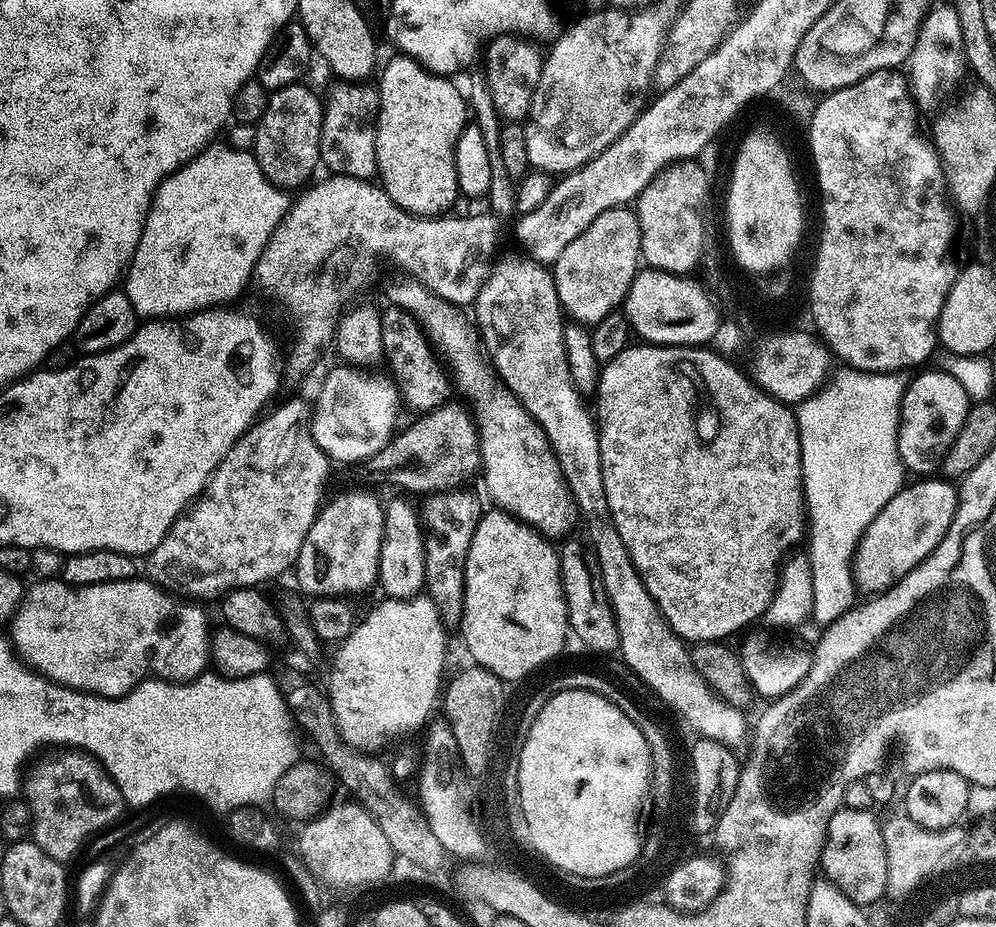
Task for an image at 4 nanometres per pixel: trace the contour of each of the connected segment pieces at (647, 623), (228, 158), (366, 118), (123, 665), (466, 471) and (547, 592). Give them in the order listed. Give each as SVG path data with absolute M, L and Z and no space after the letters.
M530 258L523 259L499 261L495 265L475 298L474 320L497 377L546 433L579 519L580 516L584 519L584 528L588 531L586 540L596 553L596 561L602 574L602 586L606 586L608 601L614 610L620 639L618 656L628 663L629 670L657 696L653 697L661 705L672 712L680 708L681 712L688 716L688 720L692 721L696 728L700 728L701 732L705 732L707 737L716 739L718 743L725 744L733 750L741 750L740 748L747 746L748 736L750 740L750 720L744 717L745 713L741 709L728 704L716 695L710 685L702 679L691 660L689 645L668 625L666 618L658 610L654 598L650 598L650 590L646 590L626 550L626 542L622 542L622 534L618 534L618 526L614 526L614 518L610 514L602 481L599 427L593 413L584 408L585 399L573 381L569 362L566 360L564 338L566 318L558 298L555 275L545 265Z
M212 142L204 148L190 162L180 165L176 171L164 178L164 181L156 187L156 193L152 196L152 205L144 219L144 229L142 238L138 242L138 250L134 250L132 263L126 269L126 275L122 280L122 290L130 298L134 306L137 317L140 318L179 318L190 316L193 312L202 312L206 308L227 305L244 287L248 284L248 279L253 279L256 271L256 263L262 254L264 247L271 242L272 235L279 227L290 207L290 196L283 188L273 184L264 175L262 166L256 161L252 152L247 152L241 148L234 148L227 142Z
M340 82L335 85L337 88L333 90L329 100L324 104L324 121L322 122L322 138L320 139L320 162L329 173L338 176L349 176L358 180L371 181L377 175L376 169L376 115L380 112L380 93L375 87L364 88L368 86L361 86L356 82Z
M133 578L122 582L102 582L98 586L78 586L65 584L63 579L51 580L37 579L36 585L29 587L25 593L24 603L10 621L10 638L14 647L23 658L24 662L41 675L53 680L56 684L64 684L68 688L74 688L82 692L92 692L95 696L124 696L132 691L136 685L142 683L147 676L157 680L169 682L187 682L195 680L197 676L203 676L209 671L212 660L213 629L208 629L208 616L204 613L205 605L192 598L181 598L177 593L161 587L151 578Z
M449 402L438 406L432 412L426 412L415 417L409 428L401 427L393 436L392 441L378 450L366 462L366 468L372 472L381 472L388 476L392 472L392 480L400 488L408 492L424 492L423 494L451 493L459 489L472 475L481 471L480 434L473 413L462 405Z
M493 511L481 515L466 554L464 603L458 626L464 648L472 655L471 663L492 672L499 680L511 682L530 675L535 668L554 659L563 650L564 639L569 639L570 629L557 545L511 512Z

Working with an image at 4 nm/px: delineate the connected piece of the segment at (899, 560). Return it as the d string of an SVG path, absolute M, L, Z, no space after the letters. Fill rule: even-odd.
M920 478L917 484L905 483L900 492L882 506L874 522L866 526L852 557L852 574L857 585L876 588L872 590L895 586L936 549L938 542L942 542L956 513L958 488L951 479L932 479L936 478Z

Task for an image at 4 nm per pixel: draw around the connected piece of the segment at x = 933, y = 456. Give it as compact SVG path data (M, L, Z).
M947 370L940 372L917 371L913 380L907 381L904 397L900 403L900 425L898 426L898 454L909 473L932 474L941 467L951 444L966 421L970 401L962 382Z

